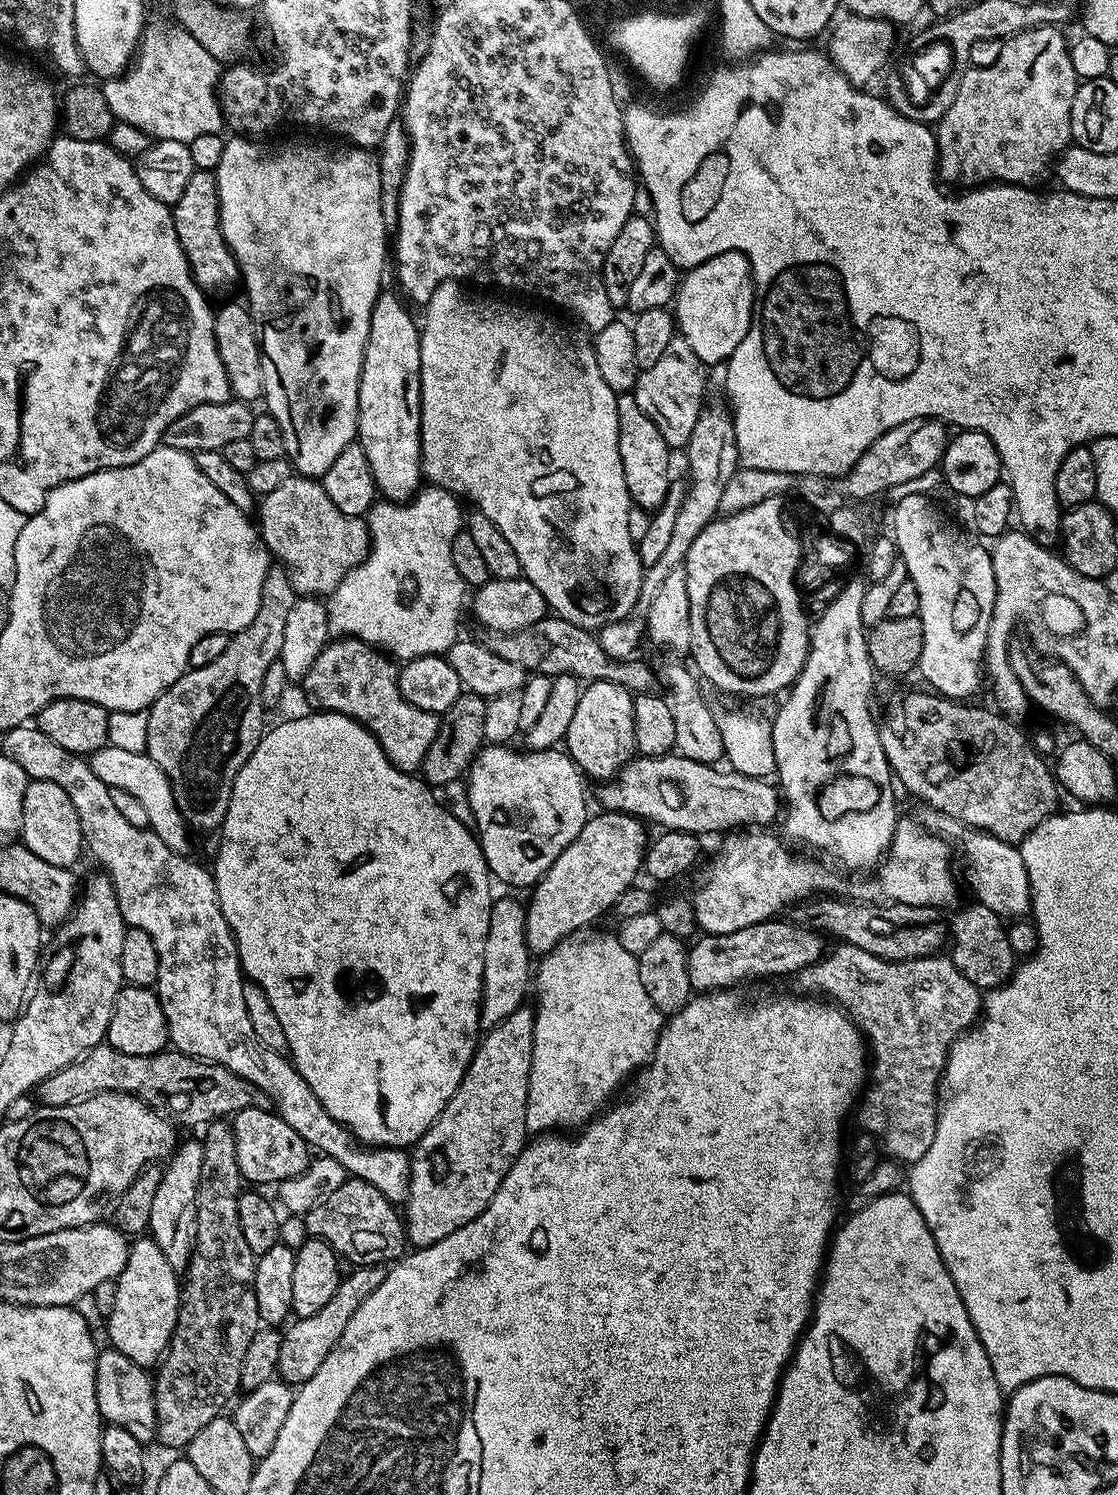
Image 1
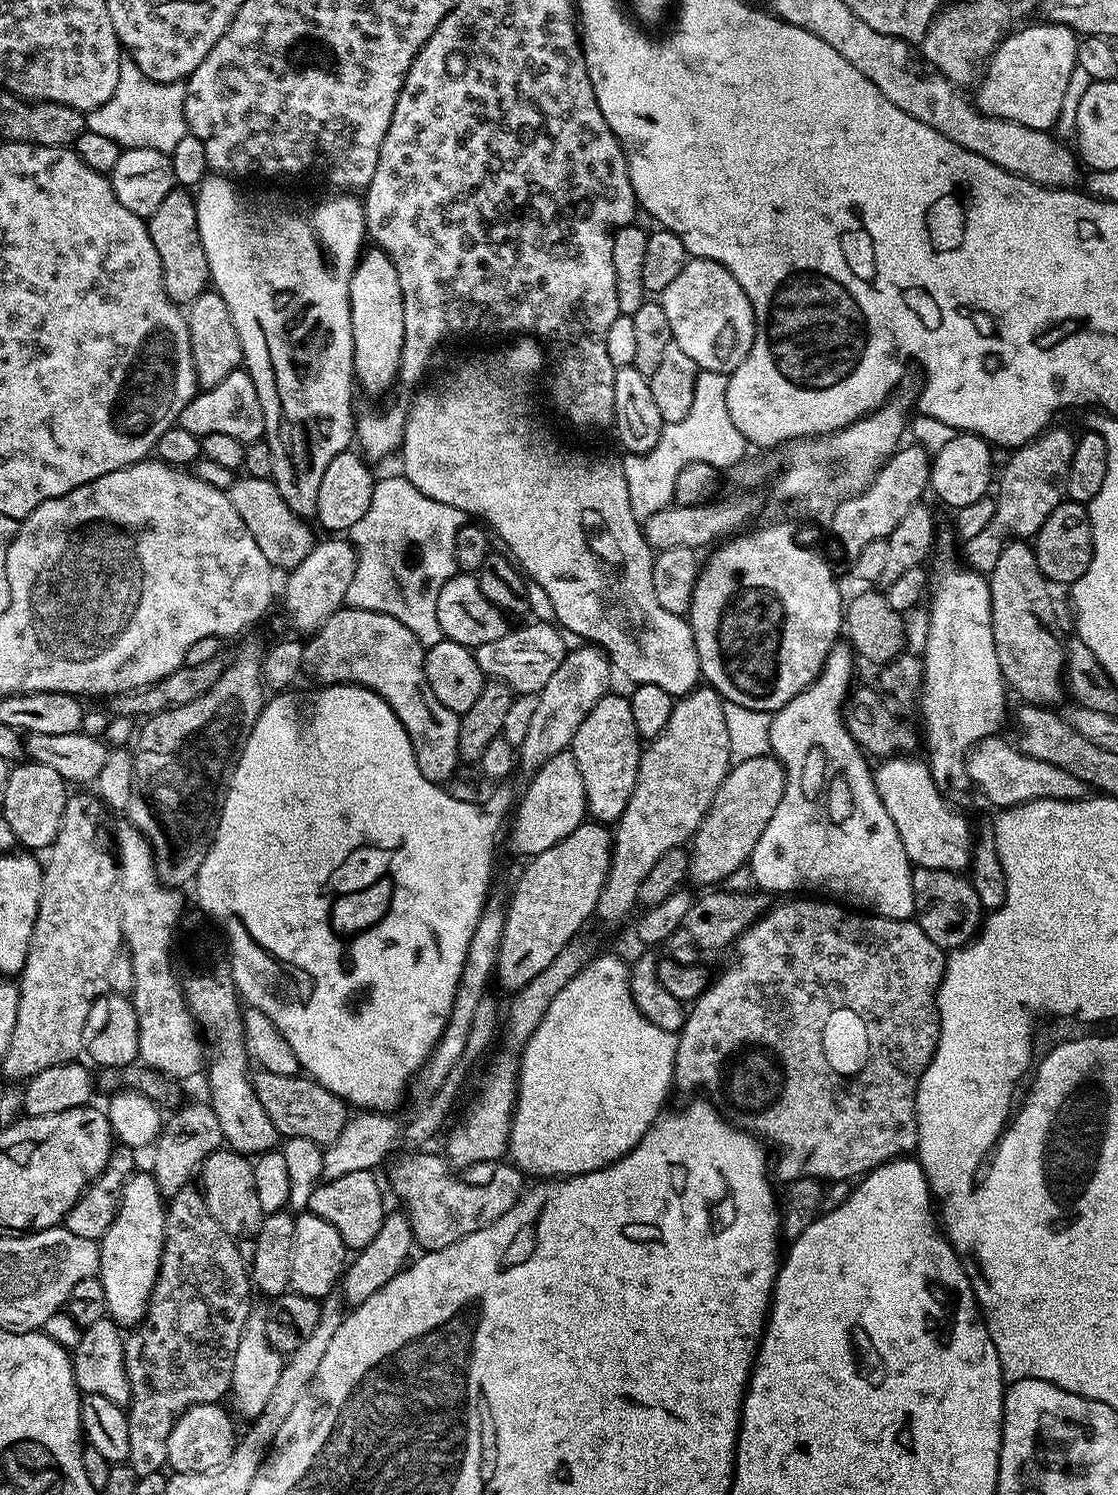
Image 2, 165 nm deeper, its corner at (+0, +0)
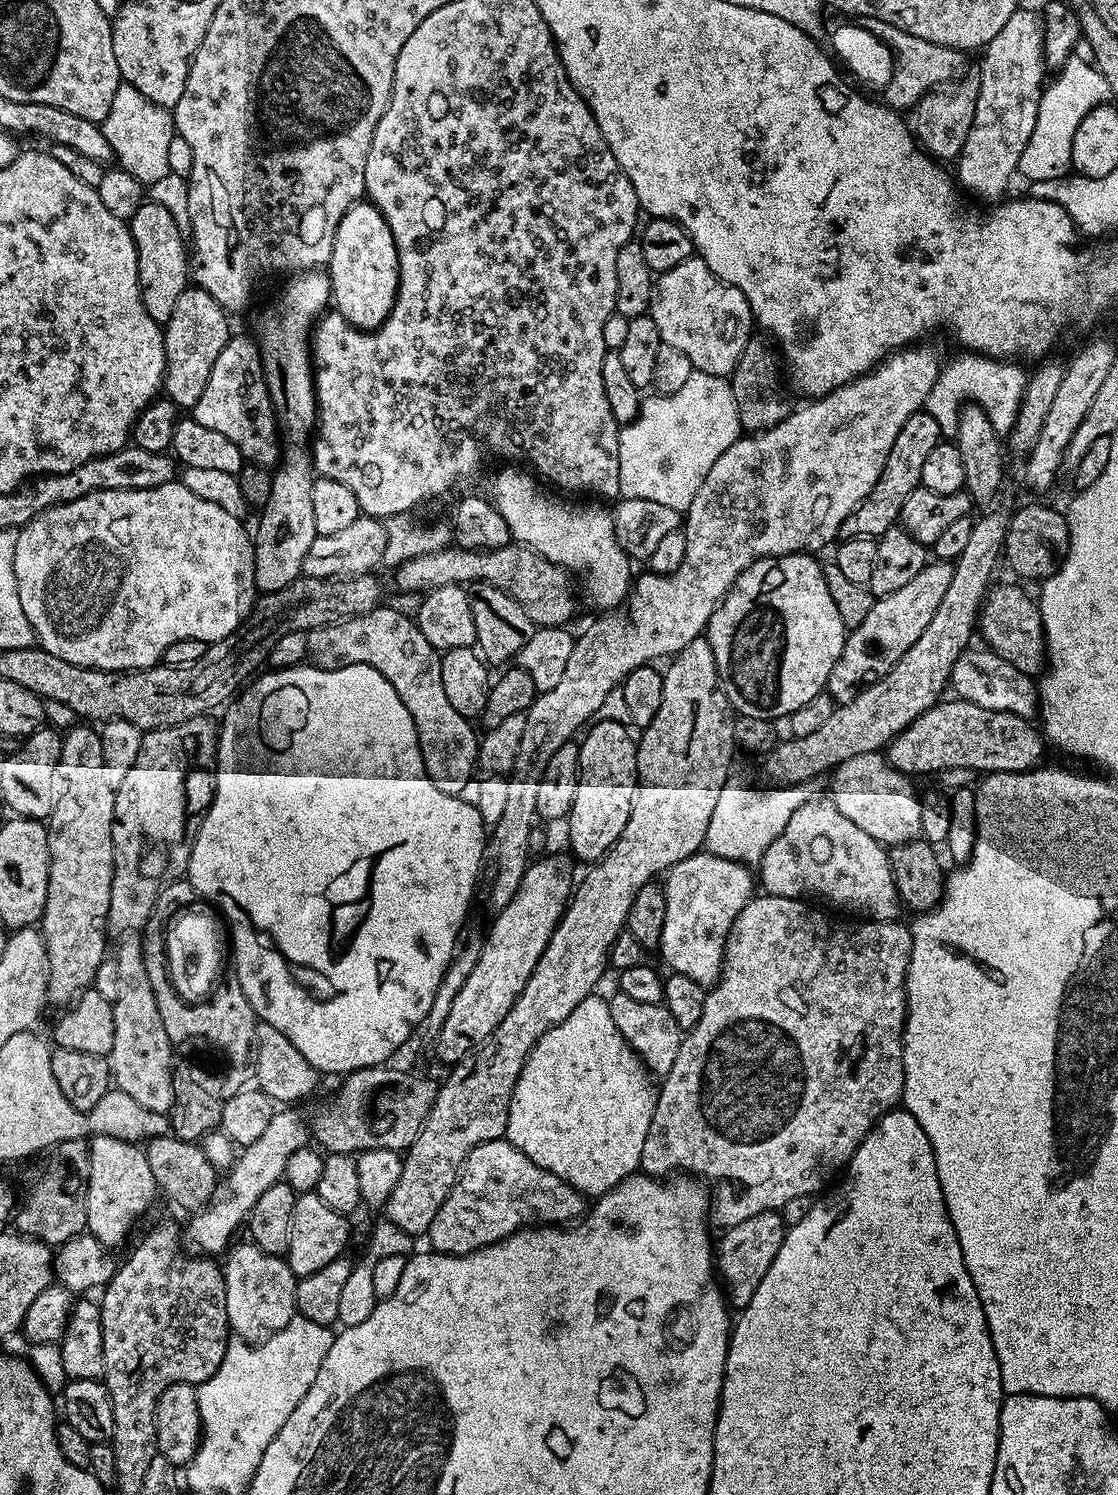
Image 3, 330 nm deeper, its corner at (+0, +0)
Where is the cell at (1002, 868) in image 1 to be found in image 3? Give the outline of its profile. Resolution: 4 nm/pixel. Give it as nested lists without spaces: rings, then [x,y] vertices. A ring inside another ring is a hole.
[[[880,752],[858,754],[858,758],[850,758],[838,765],[831,776],[832,792],[830,792],[830,799],[834,802],[834,806],[838,806],[838,810],[842,814],[846,814],[846,818],[850,818],[850,822],[854,822],[862,830],[866,830],[866,834],[870,834],[870,838],[880,841],[885,846],[891,846],[905,844],[921,835],[922,806],[918,791],[916,792],[915,786],[908,781],[911,779],[905,773],[892,767]]]

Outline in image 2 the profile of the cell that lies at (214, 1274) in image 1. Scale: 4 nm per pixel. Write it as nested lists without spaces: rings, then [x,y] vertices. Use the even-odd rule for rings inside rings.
[[[189,1186],[178,1190],[167,1201],[164,1214],[164,1249],[162,1250],[162,1262],[158,1270],[156,1285],[152,1291],[152,1297],[148,1303],[148,1315],[146,1319],[131,1329],[132,1333],[124,1336],[124,1361],[126,1362],[126,1374],[130,1378],[130,1402],[126,1406],[128,1425],[130,1426],[130,1454],[127,1463],[137,1474],[137,1477],[146,1474],[154,1474],[161,1471],[168,1463],[166,1454],[166,1442],[170,1438],[170,1430],[174,1422],[190,1406],[199,1404],[215,1404],[223,1401],[229,1395],[232,1387],[232,1371],[234,1370],[234,1354],[238,1350],[238,1338],[242,1338],[242,1330],[248,1321],[248,1315],[254,1310],[252,1296],[254,1297],[254,1285],[250,1279],[250,1268],[246,1263],[246,1256],[240,1253],[240,1248],[235,1239],[229,1236],[226,1230],[214,1222],[210,1210],[206,1210],[204,1193],[199,1187]]]

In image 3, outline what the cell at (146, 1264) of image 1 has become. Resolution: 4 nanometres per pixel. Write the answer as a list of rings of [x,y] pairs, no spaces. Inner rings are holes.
[[[93,1135],[88,1153],[90,1178],[86,1198],[87,1231],[105,1248],[116,1250],[116,1247],[131,1234],[136,1219],[151,1206],[152,1199],[158,1196],[154,1174],[150,1174],[150,1162],[146,1162],[146,1154],[139,1143]]]

